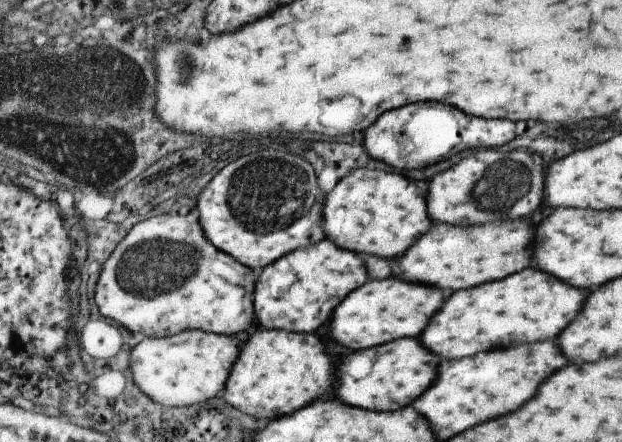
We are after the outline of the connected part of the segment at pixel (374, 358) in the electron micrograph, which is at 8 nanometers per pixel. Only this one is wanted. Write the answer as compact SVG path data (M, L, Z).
M398 339L374 349L362 349L348 355L338 367L338 397L354 407L370 411L394 411L418 399L438 377L440 357L420 345L416 339Z

